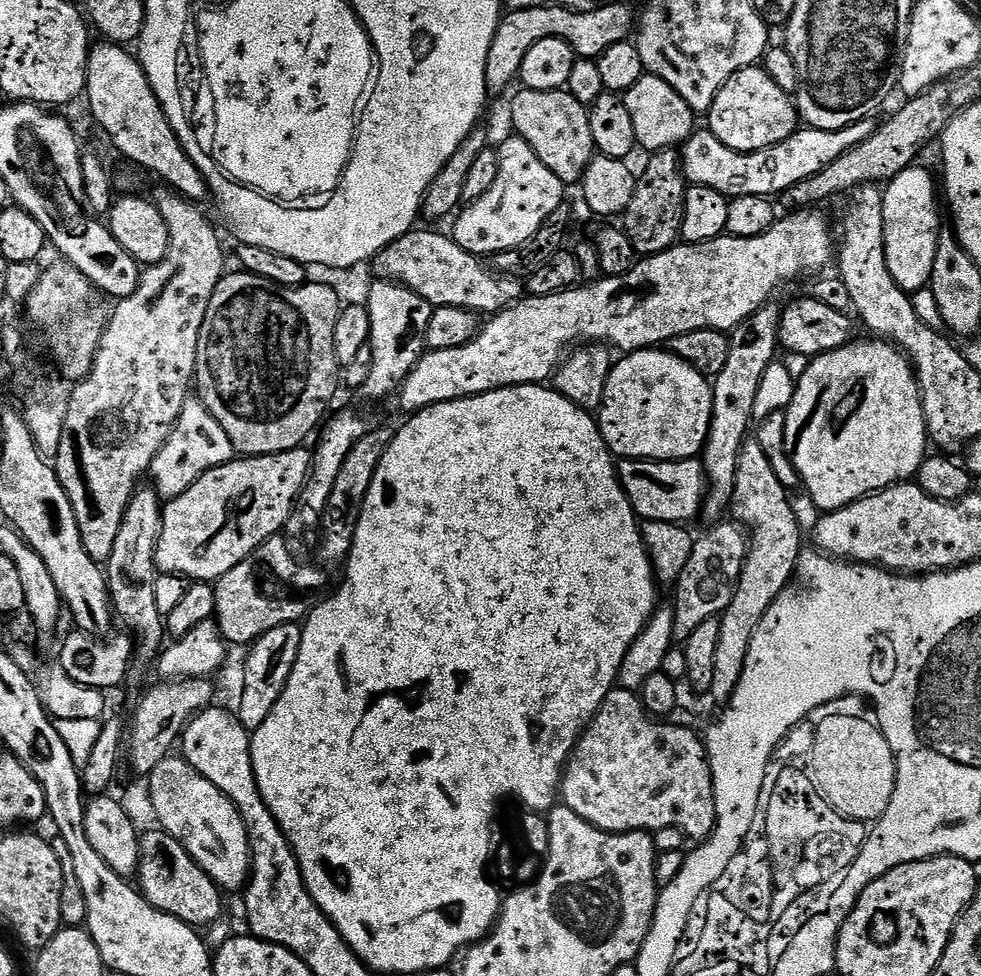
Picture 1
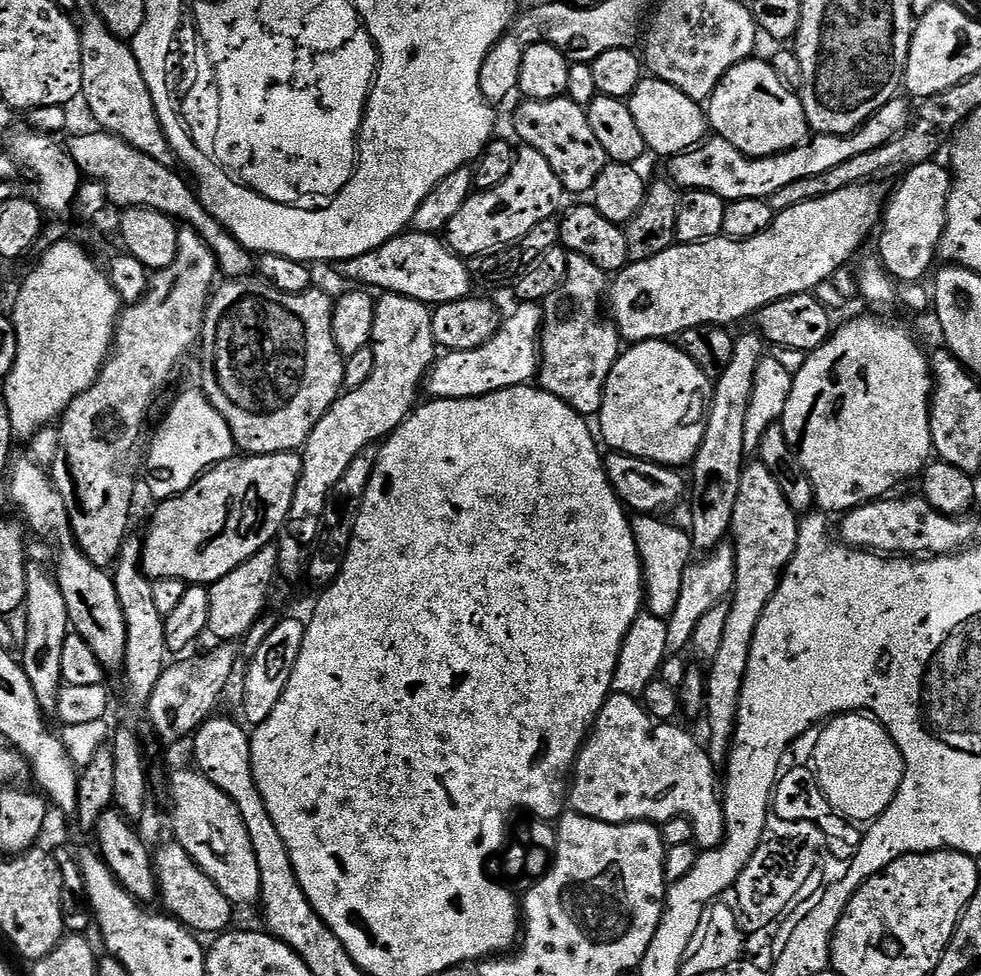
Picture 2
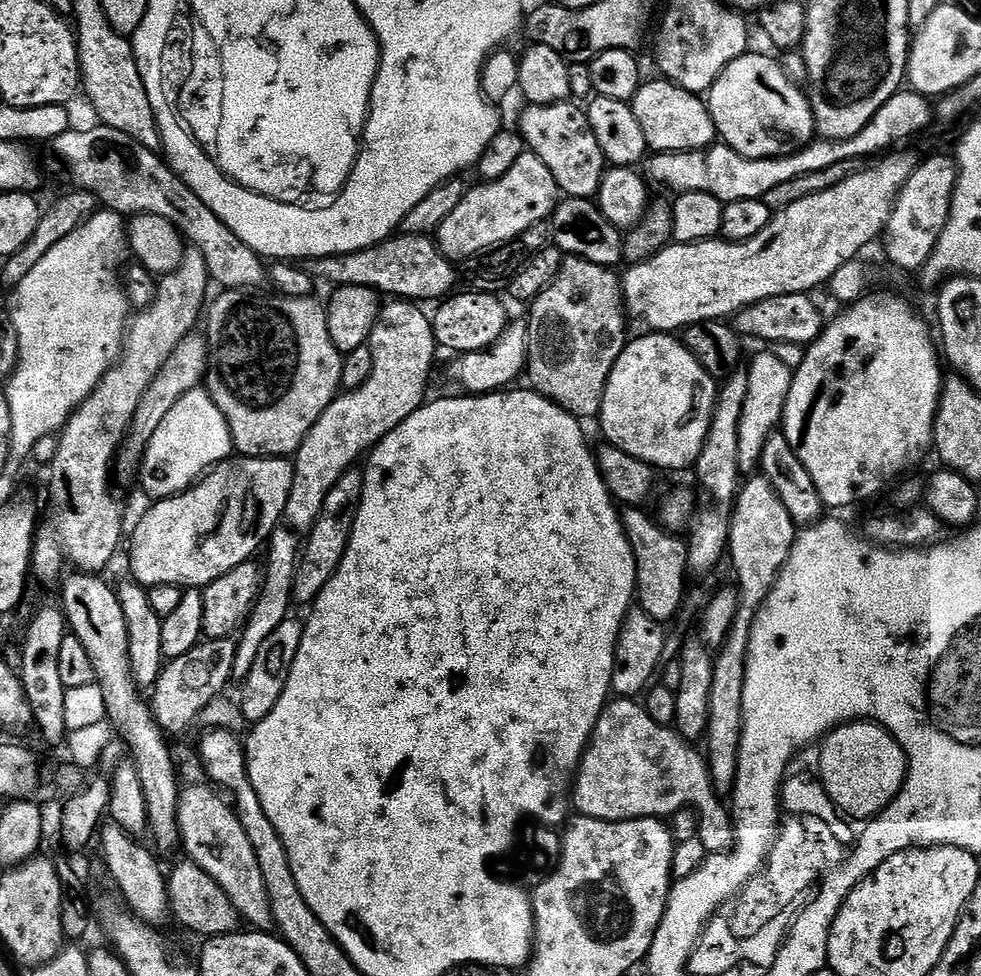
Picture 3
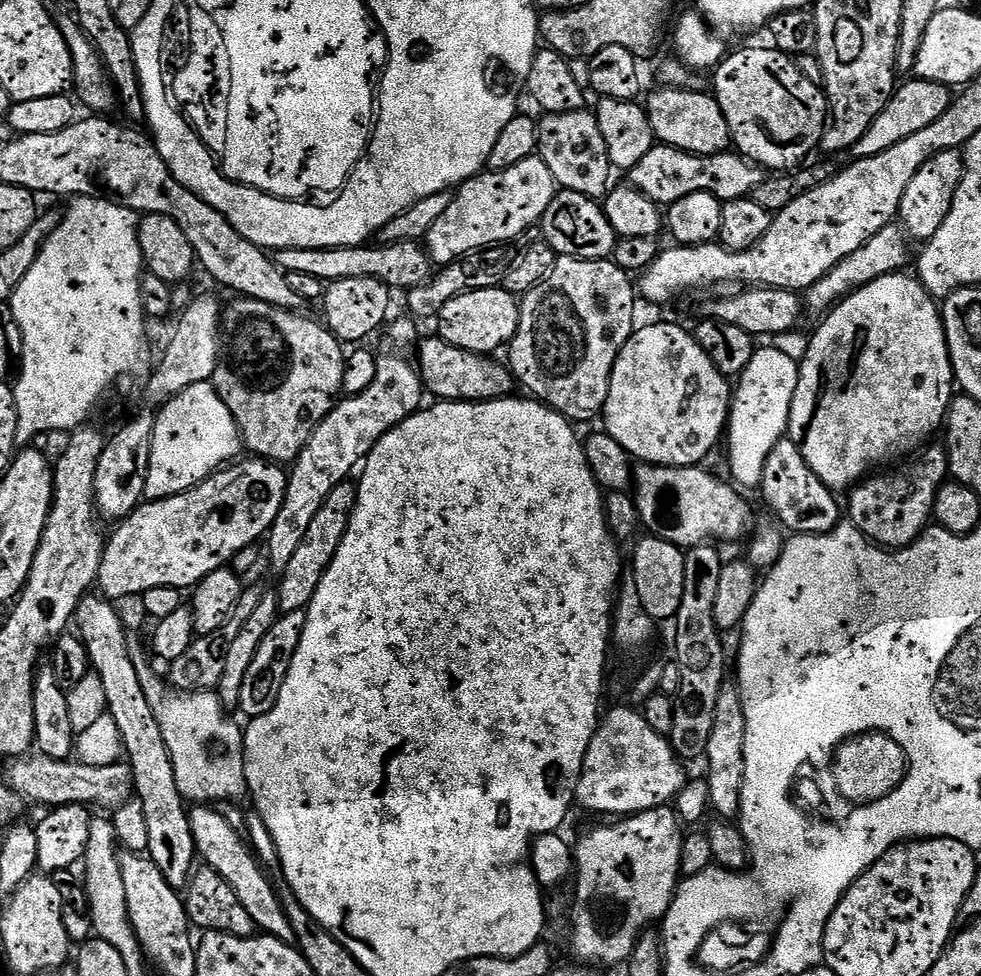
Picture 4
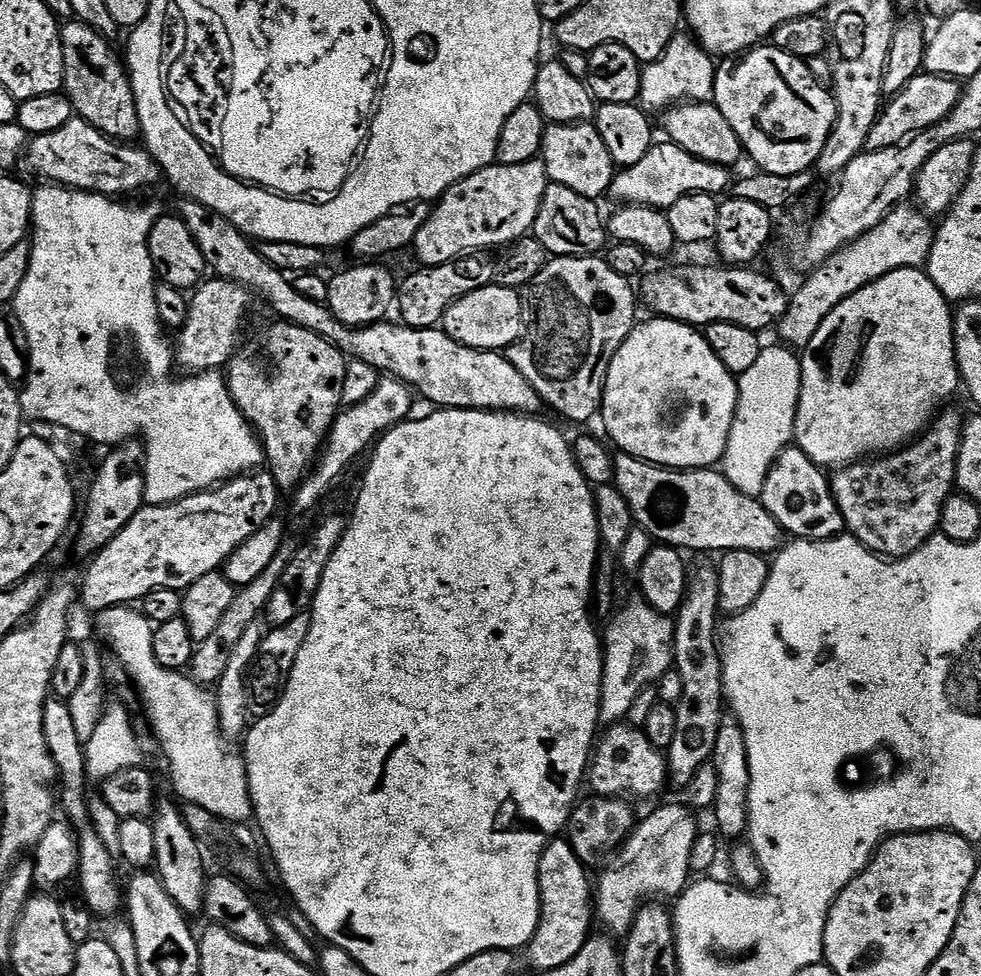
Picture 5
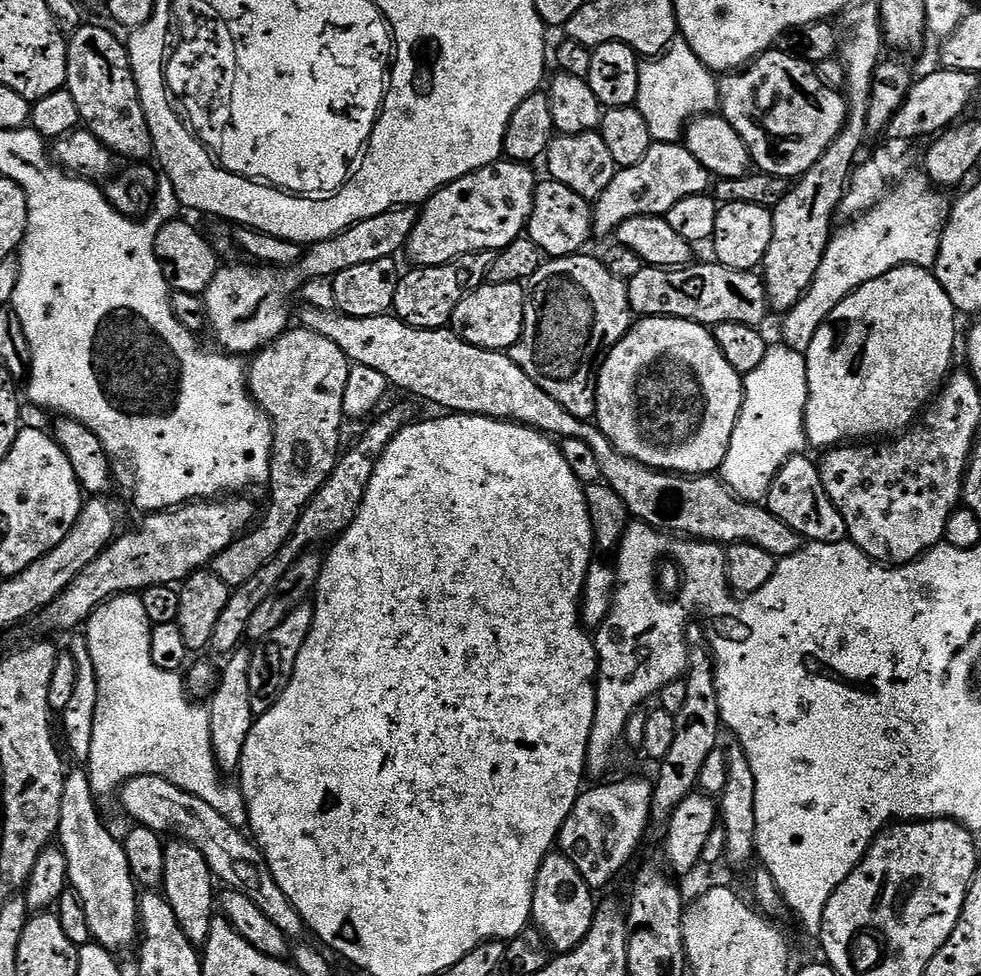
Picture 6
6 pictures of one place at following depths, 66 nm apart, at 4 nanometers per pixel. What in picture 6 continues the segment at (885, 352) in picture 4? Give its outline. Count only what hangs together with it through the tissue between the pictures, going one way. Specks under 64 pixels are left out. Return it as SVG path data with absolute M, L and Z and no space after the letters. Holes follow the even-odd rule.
M913 264L890 270L882 278L874 278L874 282L866 282L866 286L851 292L828 315L806 353L808 397L804 407L804 435L807 443L827 450L869 438L888 438L911 428L953 371L956 319L958 313L950 302L950 294L936 281L935 271Z

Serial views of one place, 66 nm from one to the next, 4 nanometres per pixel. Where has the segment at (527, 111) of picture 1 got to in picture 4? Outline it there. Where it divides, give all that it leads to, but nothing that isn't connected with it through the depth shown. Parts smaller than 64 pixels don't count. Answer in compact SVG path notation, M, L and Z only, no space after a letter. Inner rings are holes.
M595 111L553 112L544 114L538 120L538 142L536 143L540 159L550 166L557 185L563 191L586 194L600 198L609 191L608 179L614 175L610 154L606 154L606 142L602 130L598 130Z

